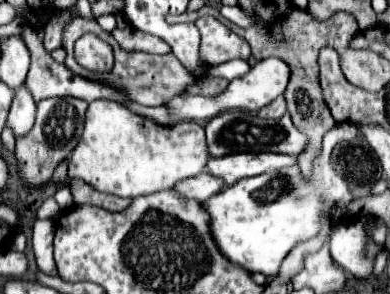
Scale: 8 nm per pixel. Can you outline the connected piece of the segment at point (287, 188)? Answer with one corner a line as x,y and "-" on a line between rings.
335,124
323,138
323,154
317,158
317,166
313,166
311,180
303,180
299,166
291,166
255,178
243,178
201,202
203,210
211,214
211,236
215,236
219,252
249,274
277,274
281,260
295,244
319,234
323,212
335,222
345,218
345,206
351,194
345,180
331,166
329,154
339,140
351,142
361,135
361,130
353,124

